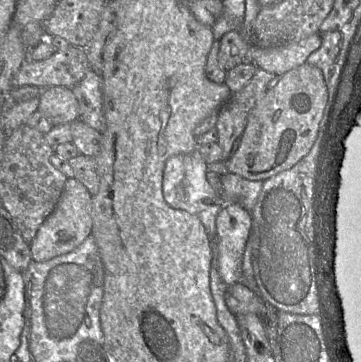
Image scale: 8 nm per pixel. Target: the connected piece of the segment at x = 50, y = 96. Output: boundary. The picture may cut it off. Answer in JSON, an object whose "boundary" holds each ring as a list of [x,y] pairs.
{"boundary":[[[54,86],[40,94],[39,111],[52,126],[69,124],[79,118],[78,101],[71,88]]]}

